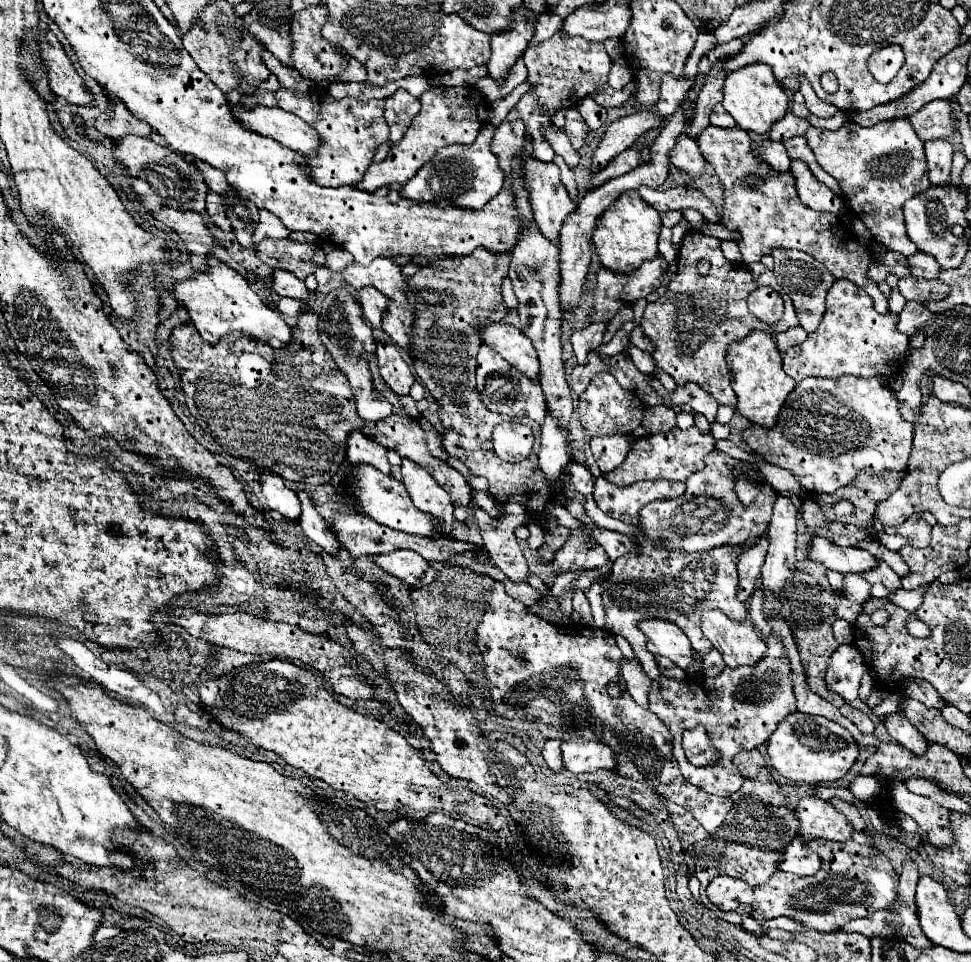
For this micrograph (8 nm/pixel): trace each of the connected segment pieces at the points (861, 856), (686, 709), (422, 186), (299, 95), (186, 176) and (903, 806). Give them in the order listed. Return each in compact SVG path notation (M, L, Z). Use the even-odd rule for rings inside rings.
M831 798L829 804L837 810L845 810L853 826L853 838L845 842L811 840L807 846L821 858L821 870L813 878L801 878L795 874L777 871L767 884L753 890L753 914L757 922L765 922L777 916L789 916L801 920L807 928L817 932L837 932L849 920L865 918L879 908L889 906L897 898L897 874L885 856L871 856L873 836L867 834L867 824L859 810L839 798Z
M777 636L767 640L769 654L755 666L739 666L735 670L725 668L717 678L705 678L701 674L687 676L685 682L659 676L649 692L649 710L657 714L673 736L673 756L679 762L683 778L715 796L731 796L743 784L739 770L733 766L731 758L741 750L753 750L767 742L775 732L779 722L783 722L791 712L795 712L795 694L791 686L791 670L785 658L785 648ZM703 724L711 738L711 744L719 750L721 760L715 766L693 768L685 758L681 748L681 734L693 726Z
M483 126L477 140L471 146L449 146L441 148L431 164L427 162L401 190L401 198L413 202L433 202L435 206L461 206L469 210L481 210L505 184L503 172L499 168L497 156L489 150L489 142L493 138L493 128Z
M319 86L307 92L279 88L275 100L279 108L299 116L309 126L313 126L321 138L319 152L315 156L305 156L305 172L315 184L337 188L361 182L379 144L390 141L390 130L383 118L383 100L357 100L357 98L335 100L325 88Z
M125 136L113 140L113 144L115 144L113 150L115 162L119 162L125 168L131 192L147 210L149 204L153 204L153 210L159 208L159 204L177 206L177 210L193 210L199 214L205 210L205 196L209 188L193 162L187 162L183 156L175 154L165 146L155 144L149 138Z
M896 772L891 782L891 796L895 808L917 822L923 842L929 842L935 848L945 848L953 844L953 832L949 830L951 810L925 796L911 794L903 784L899 772Z

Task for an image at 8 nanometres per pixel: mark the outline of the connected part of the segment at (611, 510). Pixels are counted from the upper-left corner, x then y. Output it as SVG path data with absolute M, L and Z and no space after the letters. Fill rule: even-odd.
M605 478L595 480L593 498L597 506L625 524L637 524L637 512L653 500L679 498L685 492L683 482L635 482L633 486L619 488Z

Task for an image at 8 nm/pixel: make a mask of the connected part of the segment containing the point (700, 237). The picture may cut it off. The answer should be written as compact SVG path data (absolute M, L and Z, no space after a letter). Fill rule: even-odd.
M697 230L687 232L677 255L677 274L673 282L669 284L669 290L665 296L661 296L657 302L647 304L643 312L641 328L645 334L653 340L655 352L653 358L657 366L675 378L679 386L685 386L689 382L699 384L703 390L707 390L719 406L737 406L735 392L731 388L729 370L725 364L725 354L731 342L737 342L745 338L753 330L765 330L769 334L785 332L791 326L797 326L797 314L793 308L791 298L777 286L777 280L772 271L766 270L757 278L753 278L751 270L745 264L733 264L729 262L721 248L719 240L705 236ZM709 260L711 270L707 276L701 276L697 272L697 262ZM759 286L771 286L785 300L785 314L779 320L779 324L765 324L757 320L749 308L747 308L747 296L757 290Z

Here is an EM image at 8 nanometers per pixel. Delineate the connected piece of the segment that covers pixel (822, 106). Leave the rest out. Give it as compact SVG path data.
M799 74L799 80L801 80L799 92L805 96L805 106L809 108L809 112L815 114L815 116L819 116L819 118L831 118L831 116L837 112L837 108L833 108L833 104L827 104L827 102L819 100L805 76Z

